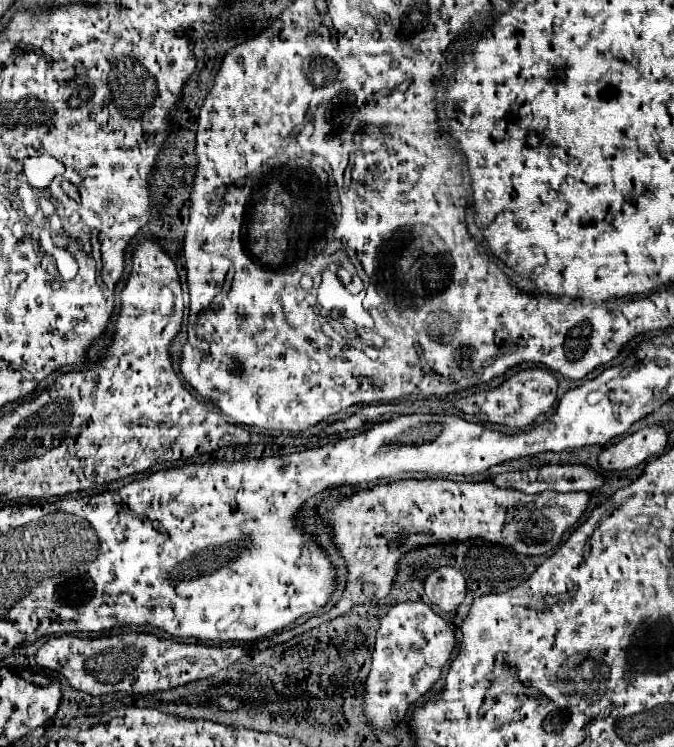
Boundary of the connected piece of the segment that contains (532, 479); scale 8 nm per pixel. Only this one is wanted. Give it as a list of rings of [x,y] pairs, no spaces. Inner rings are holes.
[[[546,465],[528,471],[508,471],[490,477],[500,489],[514,489],[522,493],[542,491],[592,491],[602,485],[602,477],[582,465]]]

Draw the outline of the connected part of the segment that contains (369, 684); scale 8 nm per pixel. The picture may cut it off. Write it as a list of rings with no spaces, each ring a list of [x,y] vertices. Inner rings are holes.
[[[424,601],[398,603],[382,617],[376,633],[376,647],[372,655],[372,669],[366,679],[364,699],[364,713],[374,727],[390,731],[396,725],[396,719],[404,719],[408,705],[424,697],[440,679],[442,667],[450,659],[454,645],[454,633],[448,623]]]

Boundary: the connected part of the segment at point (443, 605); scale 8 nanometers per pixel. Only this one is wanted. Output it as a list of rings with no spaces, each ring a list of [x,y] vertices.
[[[440,567],[424,579],[424,593],[440,611],[454,611],[466,595],[466,581],[454,567]]]

